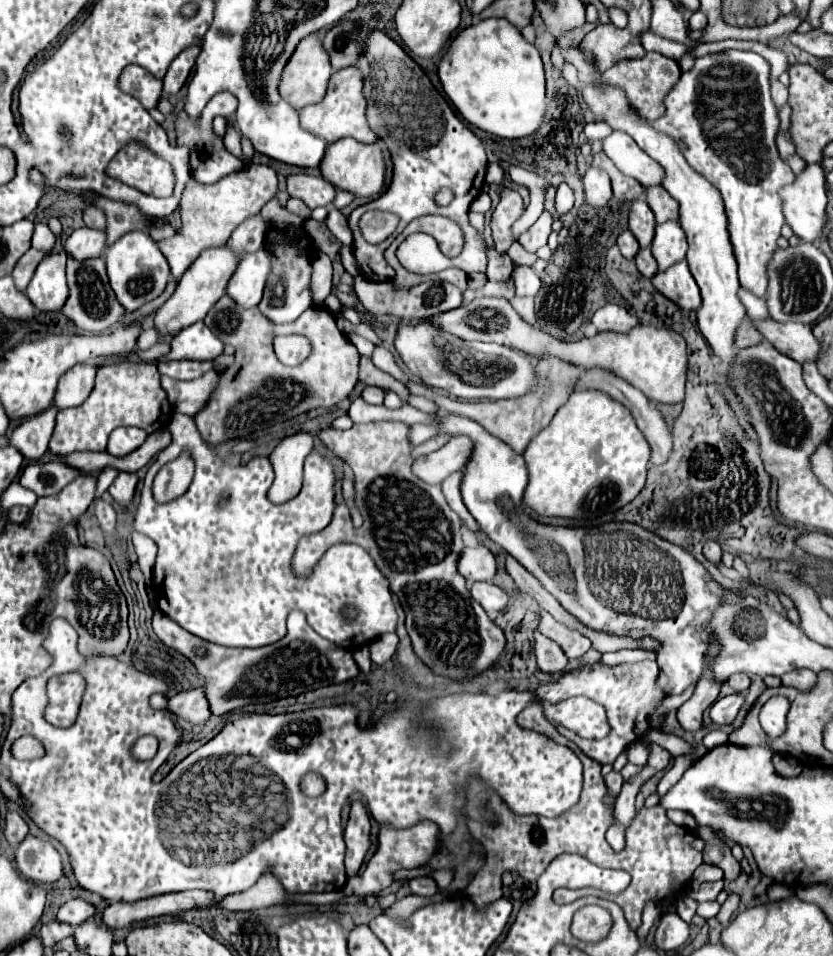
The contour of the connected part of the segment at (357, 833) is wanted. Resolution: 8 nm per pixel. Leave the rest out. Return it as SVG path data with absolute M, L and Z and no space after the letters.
M354 802L344 830L346 840L346 874L356 876L372 842L370 842L370 816L362 802Z

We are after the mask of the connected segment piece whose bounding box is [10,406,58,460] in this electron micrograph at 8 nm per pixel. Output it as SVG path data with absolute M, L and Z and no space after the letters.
M50 406L36 416L24 418L22 424L12 432L10 444L16 446L24 454L24 458L40 460L40 456L48 448L48 440L54 430L56 414L58 414L58 408Z

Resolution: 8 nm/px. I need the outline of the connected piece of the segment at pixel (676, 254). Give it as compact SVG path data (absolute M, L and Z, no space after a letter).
M668 220L666 224L656 226L656 234L652 240L652 254L658 262L658 270L666 270L672 264L686 258L688 242L686 234L676 220Z

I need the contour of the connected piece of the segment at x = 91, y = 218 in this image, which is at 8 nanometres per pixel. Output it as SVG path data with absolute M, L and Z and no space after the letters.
M88 206L86 210L84 210L84 214L82 214L82 220L84 220L84 224L86 226L94 226L94 228L104 228L104 224L106 224L106 220L104 220L104 216L102 216L102 210L98 210L98 208L94 208L94 206Z

